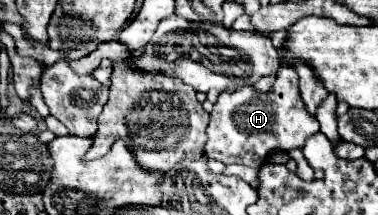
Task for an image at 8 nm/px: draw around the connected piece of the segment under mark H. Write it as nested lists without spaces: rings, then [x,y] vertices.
[[[280,67],[270,93],[258,93],[250,85],[220,93],[218,103],[210,113],[208,143],[204,147],[204,155],[208,159],[218,159],[224,165],[242,163],[260,169],[274,149],[300,149],[306,137],[314,133],[318,133],[318,119],[306,113],[306,105],[298,93],[296,69]]]

